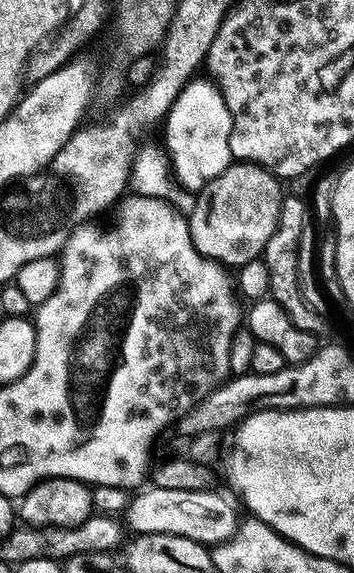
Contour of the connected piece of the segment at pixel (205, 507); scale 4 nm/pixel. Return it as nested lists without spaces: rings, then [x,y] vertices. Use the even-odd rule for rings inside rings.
[[[152,485],[146,486],[144,489],[138,490],[136,494],[130,498],[127,508],[125,508],[123,512],[124,522],[127,524],[129,522],[130,532],[136,533],[138,535],[154,535],[155,533],[167,533],[168,535],[178,535],[179,537],[187,537],[191,541],[195,541],[196,543],[203,543],[206,545],[216,545],[219,543],[225,543],[232,535],[234,535],[237,531],[237,525],[239,522],[239,514],[237,515],[237,511],[232,507],[231,504],[228,503],[227,500],[224,499],[221,495],[216,495],[216,490],[210,489],[208,491],[188,491],[187,489],[163,489],[162,487],[154,487]]]

